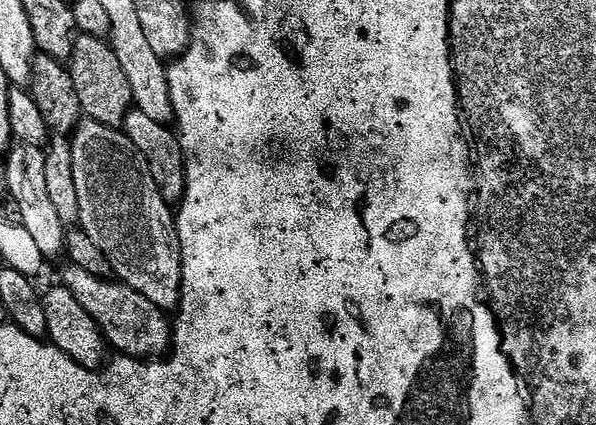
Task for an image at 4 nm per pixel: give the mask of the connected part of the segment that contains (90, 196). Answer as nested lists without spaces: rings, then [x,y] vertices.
[[[83,119],[69,137],[72,158],[72,178],[76,178],[76,194],[80,197],[78,224],[104,250],[104,258],[112,262],[114,276],[132,286],[148,302],[156,302],[163,310],[177,309],[182,299],[182,251],[178,237],[178,222],[171,201],[165,200],[150,173],[150,165],[138,155],[136,146],[125,131],[109,128],[95,120]]]

